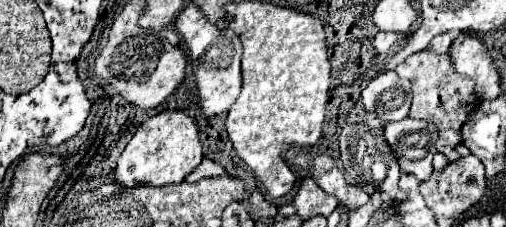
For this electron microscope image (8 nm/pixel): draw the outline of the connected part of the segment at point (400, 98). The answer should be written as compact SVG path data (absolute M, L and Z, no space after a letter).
M386 71L368 81L362 91L362 103L366 111L376 113L380 121L400 121L408 117L412 101L410 83L398 77L394 71Z

